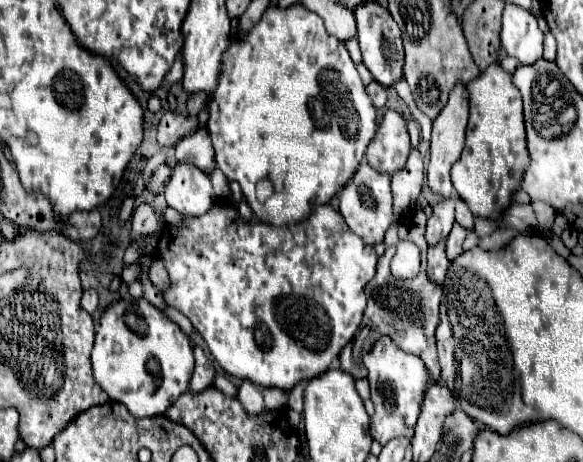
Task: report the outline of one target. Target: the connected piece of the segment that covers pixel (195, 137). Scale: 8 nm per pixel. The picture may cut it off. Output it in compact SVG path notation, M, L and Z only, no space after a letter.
M200 129L200 131L196 131L196 133L178 141L176 161L182 161L186 157L192 159L196 165L206 167L210 171L218 169L218 165L214 161L214 149L212 149L212 143L210 143L210 135L204 129Z

